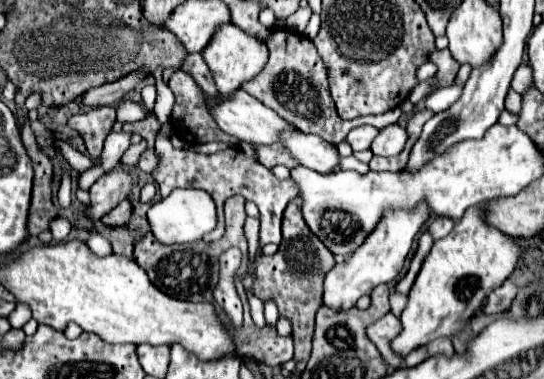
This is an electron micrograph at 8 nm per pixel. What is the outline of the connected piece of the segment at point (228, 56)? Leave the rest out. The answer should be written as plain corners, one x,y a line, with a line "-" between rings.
224,23
224,25
218,27
218,31
210,39
210,43
204,47
202,57
204,57
206,65
212,71
218,93
220,95
230,95
244,81
248,81
250,77
256,77
262,71
262,67
266,65
268,49
266,49
266,45
264,45
264,41
260,37
254,37
254,35
246,33
244,29
240,29
234,23

